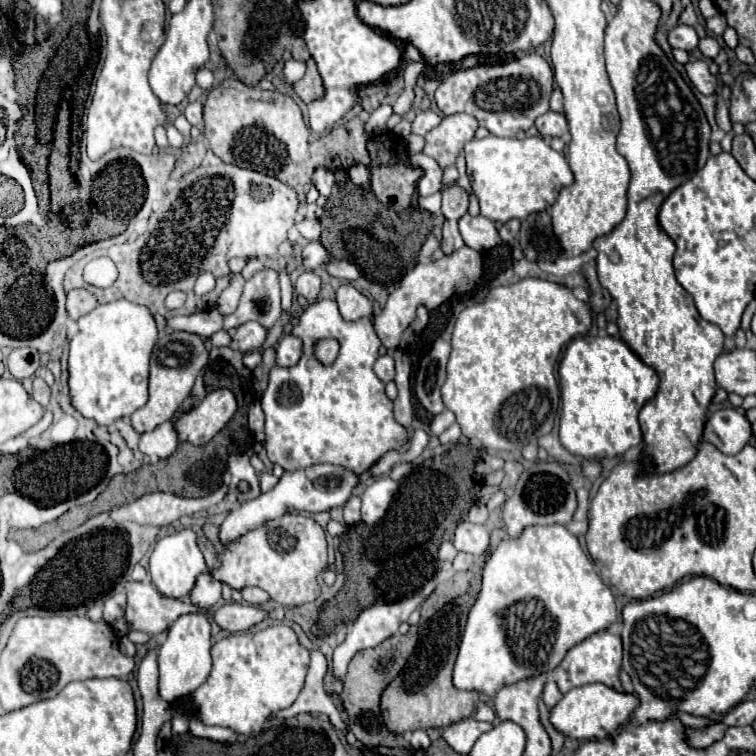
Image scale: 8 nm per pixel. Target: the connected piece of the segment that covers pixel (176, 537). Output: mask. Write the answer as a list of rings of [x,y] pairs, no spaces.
[[[179,530],[171,536],[165,536],[161,538],[157,544],[155,544],[155,550],[151,554],[151,578],[153,578],[153,584],[155,588],[163,594],[163,596],[169,596],[169,598],[185,598],[189,596],[189,592],[193,590],[193,584],[197,582],[197,576],[201,572],[209,572],[207,566],[205,566],[205,560],[203,560],[203,554],[197,546],[197,538],[191,530]]]

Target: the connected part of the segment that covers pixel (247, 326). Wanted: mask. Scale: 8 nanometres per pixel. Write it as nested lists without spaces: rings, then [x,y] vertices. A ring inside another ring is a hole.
[[[245,322],[233,332],[233,348],[241,352],[251,352],[261,348],[263,340],[267,336],[267,328],[261,328],[257,322]]]

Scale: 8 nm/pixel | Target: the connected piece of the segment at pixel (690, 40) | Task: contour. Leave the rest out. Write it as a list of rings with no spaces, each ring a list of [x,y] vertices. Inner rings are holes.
[[[685,24],[675,26],[673,30],[669,30],[667,40],[669,40],[669,44],[673,48],[681,48],[681,50],[687,50],[687,52],[695,50],[697,48],[697,42],[699,42],[697,32],[691,26],[685,26]]]

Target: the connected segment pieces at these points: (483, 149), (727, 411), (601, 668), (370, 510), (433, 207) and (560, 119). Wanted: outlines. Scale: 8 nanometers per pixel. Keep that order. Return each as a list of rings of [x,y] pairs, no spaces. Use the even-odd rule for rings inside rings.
[[[489,134],[483,140],[471,140],[463,148],[467,174],[481,204],[481,216],[493,222],[511,218],[525,220],[533,212],[543,212],[557,200],[561,188],[573,184],[573,172],[563,154],[555,152],[541,136],[499,138]]]
[[[721,408],[705,422],[703,440],[715,444],[723,454],[737,454],[751,438],[751,422],[737,408]]]
[[[601,630],[601,632],[585,638],[581,644],[575,644],[565,654],[561,664],[551,672],[551,676],[563,694],[575,686],[583,686],[583,684],[591,684],[591,682],[603,682],[613,688],[621,688],[619,668],[621,668],[621,638],[609,634],[607,630]]]
[[[381,476],[373,484],[369,484],[361,494],[361,520],[365,524],[375,524],[387,512],[395,490],[397,482],[389,476]]]
[[[439,192],[433,194],[433,196],[427,196],[427,198],[419,198],[419,206],[441,218],[441,212],[439,212],[439,206],[441,206],[441,194],[439,194]]]
[[[549,110],[547,114],[539,116],[535,122],[539,134],[543,138],[553,138],[553,136],[563,136],[567,132],[567,120],[563,114]]]

